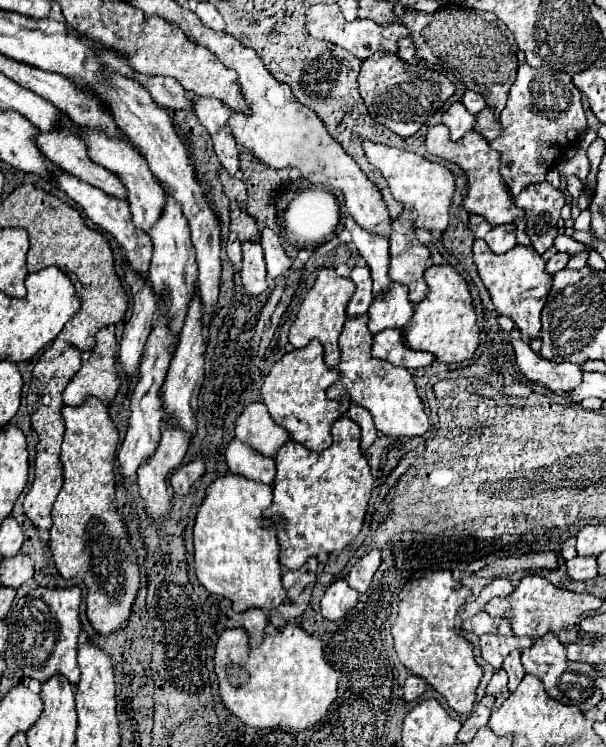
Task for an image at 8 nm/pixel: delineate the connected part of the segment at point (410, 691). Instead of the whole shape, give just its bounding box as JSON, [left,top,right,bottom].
[404,674,426,702]

